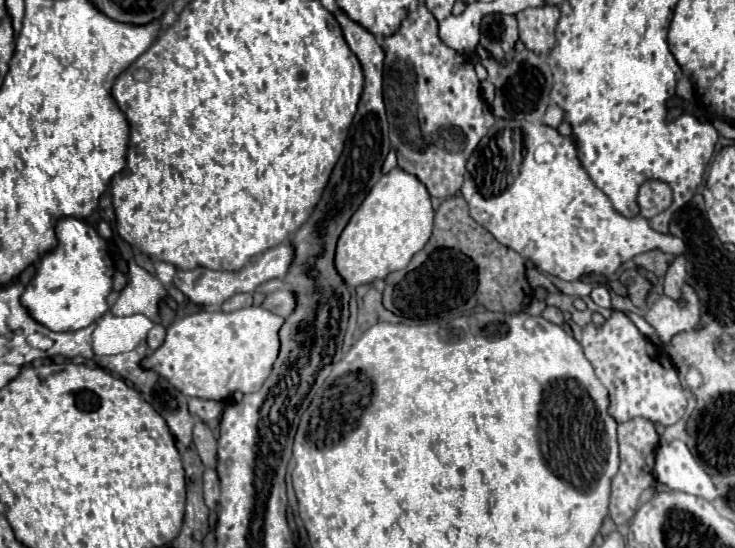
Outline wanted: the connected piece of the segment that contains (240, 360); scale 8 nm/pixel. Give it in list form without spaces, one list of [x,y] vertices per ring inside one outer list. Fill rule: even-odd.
[[[262,306],[240,308],[234,312],[196,312],[168,326],[160,348],[142,360],[142,368],[166,378],[184,396],[224,400],[234,392],[256,392],[270,374],[278,356],[278,330],[284,318]]]

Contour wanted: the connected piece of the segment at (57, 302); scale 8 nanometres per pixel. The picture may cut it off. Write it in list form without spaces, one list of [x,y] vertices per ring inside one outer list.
[[[60,218],[56,224],[58,246],[40,258],[36,276],[20,296],[30,316],[54,332],[80,330],[108,312],[106,298],[112,292],[114,264],[108,258],[106,240],[78,218]]]

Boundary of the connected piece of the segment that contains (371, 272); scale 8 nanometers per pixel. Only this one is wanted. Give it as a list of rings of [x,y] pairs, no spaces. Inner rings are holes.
[[[392,168],[374,184],[338,240],[336,268],[340,276],[356,288],[406,268],[410,258],[428,242],[433,222],[434,208],[426,186],[402,168]]]

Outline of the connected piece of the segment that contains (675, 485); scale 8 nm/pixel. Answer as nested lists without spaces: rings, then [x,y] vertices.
[[[670,440],[660,446],[658,480],[672,490],[682,490],[706,500],[716,498],[716,488],[710,476],[702,470],[682,440]]]

